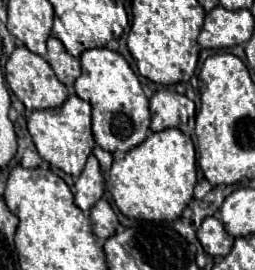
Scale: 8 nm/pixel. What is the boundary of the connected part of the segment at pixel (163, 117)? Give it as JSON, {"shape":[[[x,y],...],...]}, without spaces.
{"shape":[[[160,90],[150,98],[150,112],[152,112],[152,132],[160,132],[166,128],[178,128],[189,118],[187,108],[195,108],[195,104],[186,96],[170,90]]]}

